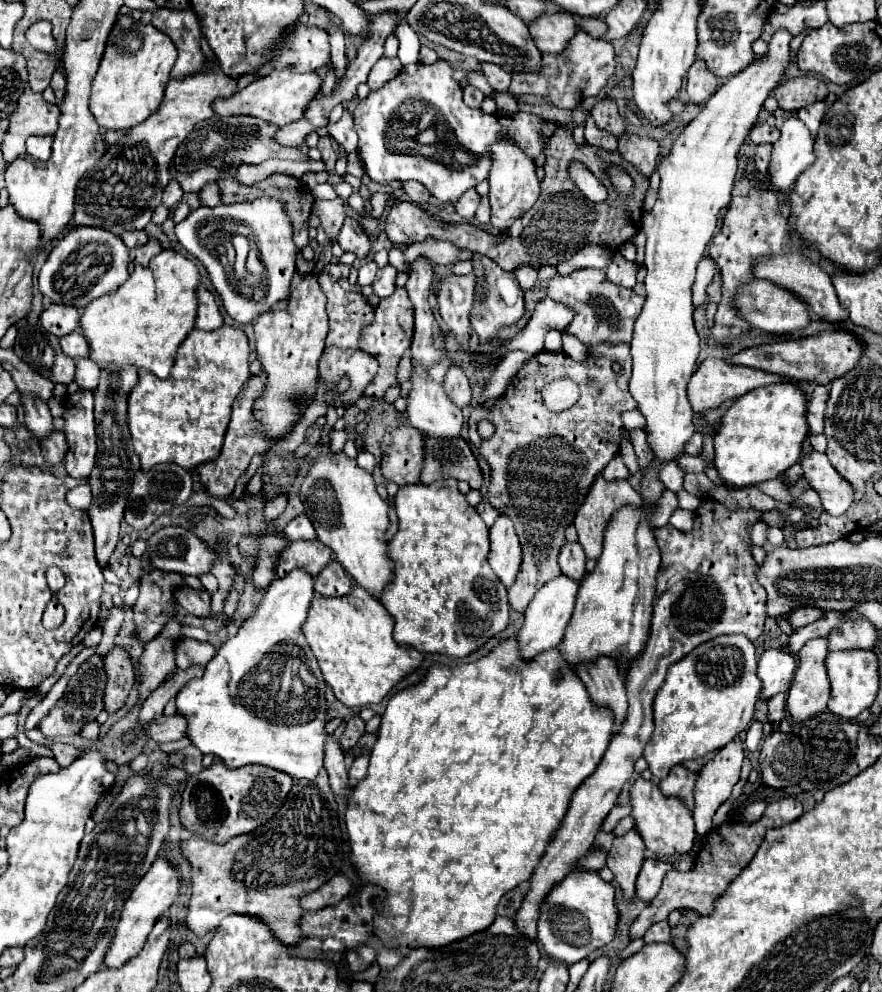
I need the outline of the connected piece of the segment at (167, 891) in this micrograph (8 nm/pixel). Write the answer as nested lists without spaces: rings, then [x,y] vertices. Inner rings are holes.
[[[156,858],[152,868],[136,884],[136,888],[124,902],[124,908],[120,912],[120,922],[116,926],[116,934],[112,936],[112,946],[108,948],[108,954],[104,956],[104,962],[102,962],[104,966],[112,966],[112,968],[122,966],[124,962],[128,962],[128,958],[134,958],[142,950],[148,934],[152,932],[152,926],[164,916],[164,912],[176,900],[178,888],[180,888],[180,870],[168,864],[164,858]]]

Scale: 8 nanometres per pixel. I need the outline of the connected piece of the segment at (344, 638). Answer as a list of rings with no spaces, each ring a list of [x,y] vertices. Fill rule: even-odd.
[[[354,588],[342,598],[324,598],[316,594],[302,630],[326,684],[334,690],[336,700],[350,708],[378,704],[400,680],[412,670],[418,670],[424,662],[418,650],[414,650],[412,656],[410,646],[396,646],[392,638],[392,616],[362,588]]]

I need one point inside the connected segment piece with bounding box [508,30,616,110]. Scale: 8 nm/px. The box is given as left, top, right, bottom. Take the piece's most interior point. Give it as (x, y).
(582, 70)

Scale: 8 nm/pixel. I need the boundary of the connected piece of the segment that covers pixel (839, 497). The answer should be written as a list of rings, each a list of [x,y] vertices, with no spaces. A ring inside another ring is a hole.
[[[820,452],[802,454],[800,464],[810,488],[818,492],[824,512],[830,516],[844,514],[852,504],[852,486],[834,470],[828,456]]]

